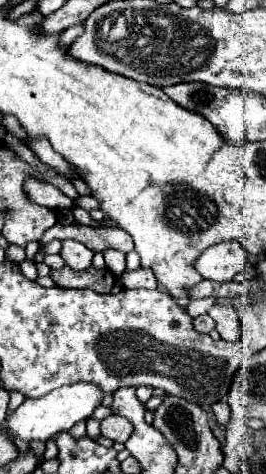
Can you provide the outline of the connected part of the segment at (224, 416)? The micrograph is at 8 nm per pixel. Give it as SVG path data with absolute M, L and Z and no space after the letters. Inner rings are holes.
M219 401L217 405L213 405L213 413L215 413L217 421L219 421L221 425L225 425L225 423L229 421L229 417L231 417L231 407L229 407L227 401Z

